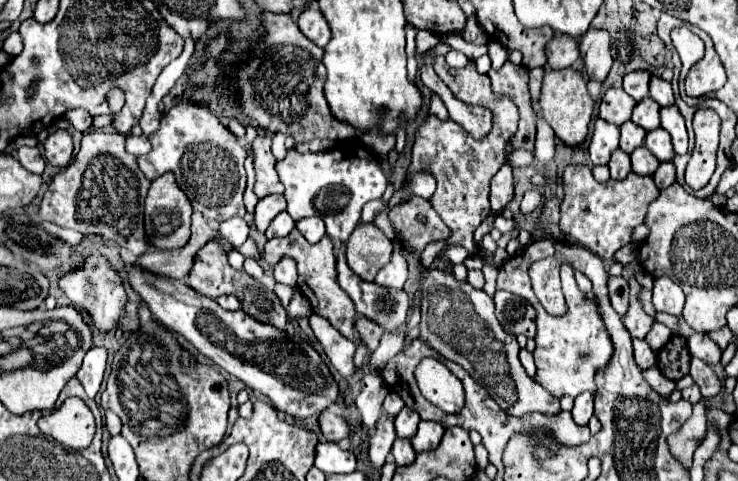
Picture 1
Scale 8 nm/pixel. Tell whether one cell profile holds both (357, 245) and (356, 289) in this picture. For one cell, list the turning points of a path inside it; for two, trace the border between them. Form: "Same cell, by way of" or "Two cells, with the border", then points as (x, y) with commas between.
Two cells, with the border (344, 255), (346, 257), (348, 266), (350, 266), (350, 268), (358, 276), (360, 276), (362, 280), (367, 280), (368, 282), (375, 281)

